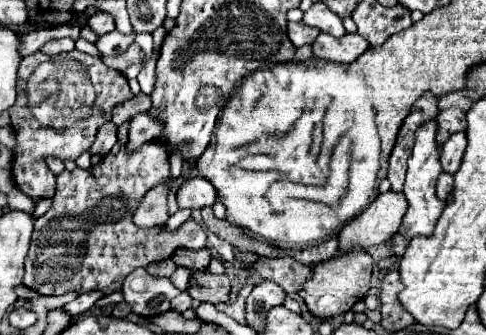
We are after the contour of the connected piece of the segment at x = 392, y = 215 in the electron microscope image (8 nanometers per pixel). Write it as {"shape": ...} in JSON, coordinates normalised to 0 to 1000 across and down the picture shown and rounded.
{"shape":[[[796,570],[735,648],[726,648],[698,696],[698,743],[755,743],[763,731],[805,713],[837,636],[837,594],[829,570]]]}

